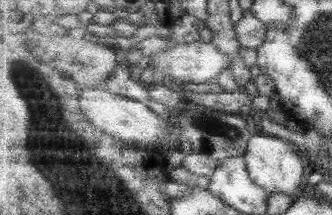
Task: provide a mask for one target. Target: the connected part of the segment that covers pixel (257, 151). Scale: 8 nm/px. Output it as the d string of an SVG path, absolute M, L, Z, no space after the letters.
M254 135L250 142L246 156L244 157L247 168L249 169L250 178L266 190L266 194L286 194L288 197L294 197L296 191L304 182L305 159L300 159L296 153L296 148L284 139L276 139L273 136Z

